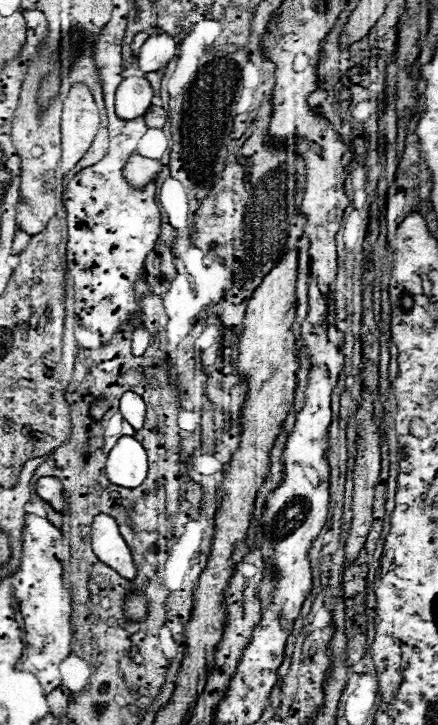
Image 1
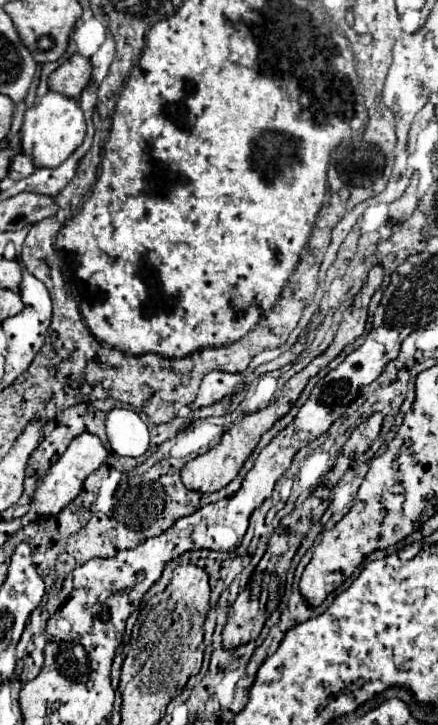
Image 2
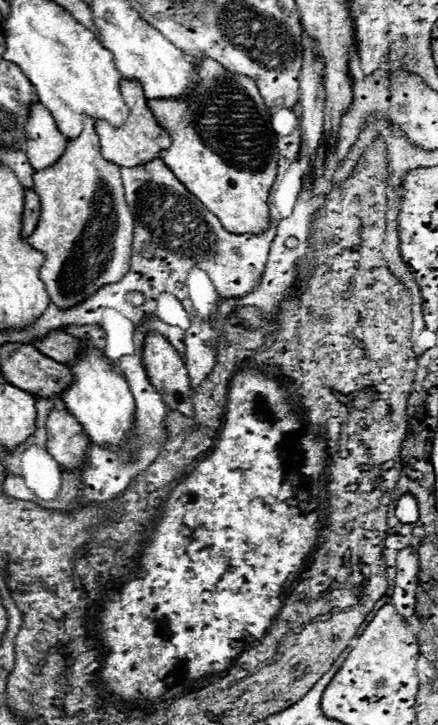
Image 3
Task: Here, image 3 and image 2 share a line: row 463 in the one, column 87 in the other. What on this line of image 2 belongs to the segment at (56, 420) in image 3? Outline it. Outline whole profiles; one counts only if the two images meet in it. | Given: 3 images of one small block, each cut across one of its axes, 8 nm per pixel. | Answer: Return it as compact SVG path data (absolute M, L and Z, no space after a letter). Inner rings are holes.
M74 54L56 72L50 74L48 86L54 92L60 92L64 96L70 96L70 98L78 100L82 90L88 86L90 76L92 76L92 62L90 62L90 58Z

